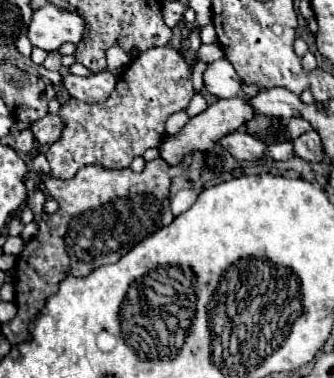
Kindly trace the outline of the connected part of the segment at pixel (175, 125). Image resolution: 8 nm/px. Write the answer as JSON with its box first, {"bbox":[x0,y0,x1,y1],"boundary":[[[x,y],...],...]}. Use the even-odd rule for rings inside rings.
{"bbox":[167,110,189,136],"boundary":[[[185,110],[175,112],[175,114],[169,116],[169,120],[167,120],[167,134],[169,134],[169,136],[177,134],[177,132],[187,124],[187,122],[189,122],[189,116],[187,116]]]}

